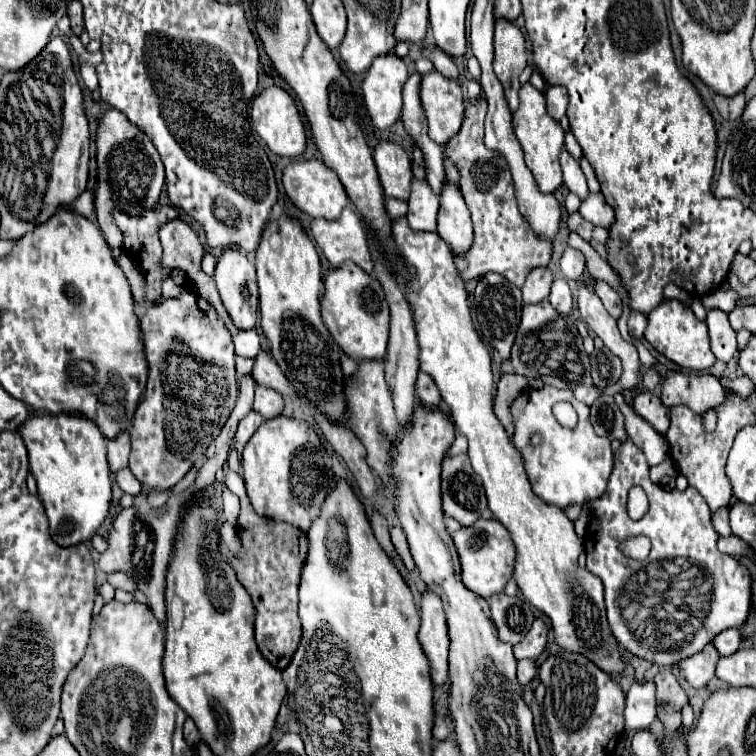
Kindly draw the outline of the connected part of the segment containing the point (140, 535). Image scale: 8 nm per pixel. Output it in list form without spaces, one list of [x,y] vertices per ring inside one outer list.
[[[242,375],[238,379],[240,383],[240,395],[238,395],[238,403],[234,407],[234,411],[230,413],[230,419],[226,421],[226,425],[222,427],[220,435],[216,437],[216,455],[212,459],[206,459],[206,463],[198,469],[198,475],[194,479],[194,483],[182,491],[182,493],[174,493],[170,495],[170,499],[166,501],[166,505],[162,509],[154,509],[144,501],[144,495],[136,495],[134,497],[134,507],[122,509],[120,515],[116,517],[112,531],[110,531],[110,545],[108,549],[100,555],[98,567],[104,573],[112,573],[112,571],[124,571],[128,575],[134,577],[134,581],[138,583],[140,591],[150,599],[152,605],[152,613],[158,621],[162,621],[162,625],[166,625],[166,607],[164,607],[164,573],[168,567],[168,559],[172,553],[172,543],[174,543],[174,533],[180,521],[180,511],[190,505],[192,499],[196,499],[204,489],[208,489],[214,483],[214,475],[216,471],[226,463],[228,459],[228,451],[232,447],[232,439],[234,439],[234,431],[240,423],[240,419],[252,409],[252,397],[254,397],[254,385],[256,381],[252,379],[252,375]]]

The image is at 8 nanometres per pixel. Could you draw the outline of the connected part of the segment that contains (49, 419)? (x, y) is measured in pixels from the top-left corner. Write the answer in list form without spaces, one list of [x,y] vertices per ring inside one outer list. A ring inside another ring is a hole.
[[[44,415],[28,419],[20,429],[28,449],[32,475],[38,481],[38,497],[44,503],[50,537],[58,545],[88,543],[108,515],[112,501],[112,473],[106,459],[106,439],[86,417]]]

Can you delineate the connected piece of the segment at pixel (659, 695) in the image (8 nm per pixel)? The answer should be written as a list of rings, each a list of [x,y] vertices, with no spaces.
[[[668,669],[660,671],[654,677],[654,685],[656,685],[656,713],[658,713],[658,719],[662,721],[662,727],[664,727],[664,733],[662,733],[662,739],[664,739],[666,735],[674,733],[680,727],[682,707],[690,699]]]

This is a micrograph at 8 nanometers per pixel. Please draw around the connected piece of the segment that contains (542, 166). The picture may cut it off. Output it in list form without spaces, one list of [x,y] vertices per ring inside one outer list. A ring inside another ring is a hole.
[[[530,83],[520,87],[520,105],[518,105],[518,111],[512,113],[512,125],[514,125],[514,133],[520,141],[520,147],[524,151],[526,167],[532,171],[532,175],[538,183],[538,189],[542,193],[554,193],[556,189],[560,189],[562,169],[558,163],[558,153],[564,143],[564,131],[554,119],[550,119],[550,115],[546,111],[544,95],[538,89],[534,89]]]

